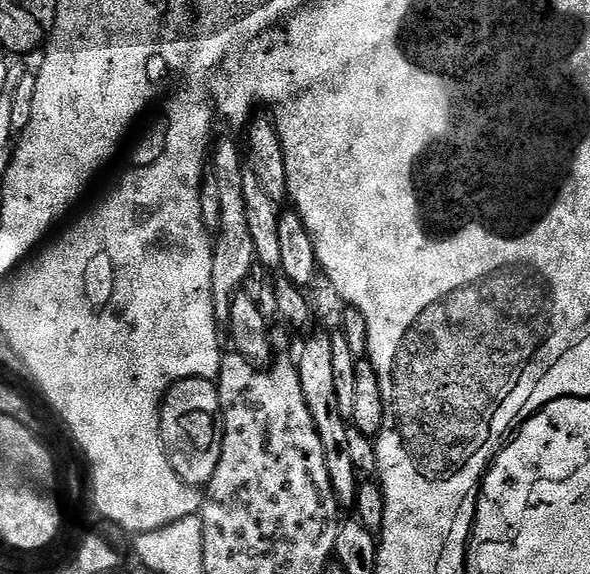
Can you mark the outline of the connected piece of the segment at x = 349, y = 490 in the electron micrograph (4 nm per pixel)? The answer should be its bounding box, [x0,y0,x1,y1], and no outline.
[296,335,359,508]

